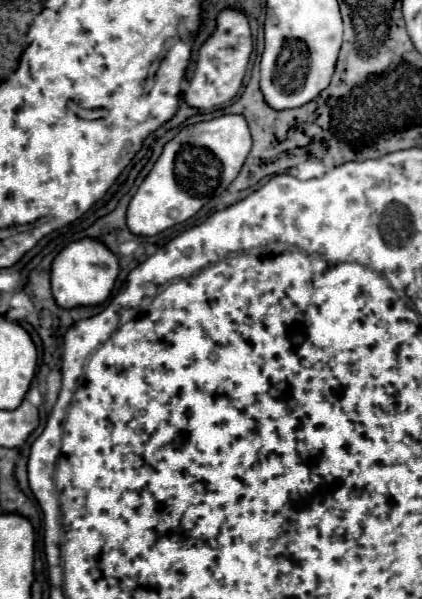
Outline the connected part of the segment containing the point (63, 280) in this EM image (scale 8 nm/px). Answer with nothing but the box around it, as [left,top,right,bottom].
[51,238,119,308]

